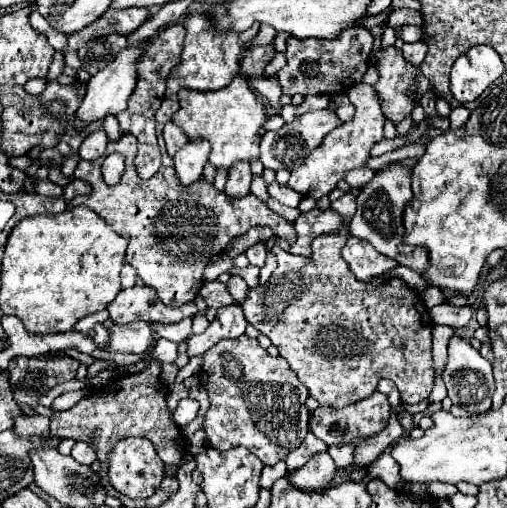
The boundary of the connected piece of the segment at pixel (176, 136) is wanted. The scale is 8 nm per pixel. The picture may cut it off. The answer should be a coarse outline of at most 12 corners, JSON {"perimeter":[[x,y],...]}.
{"perimeter":[[173,122],[165,124],[163,138],[167,154],[177,150],[189,142],[183,130]]}

